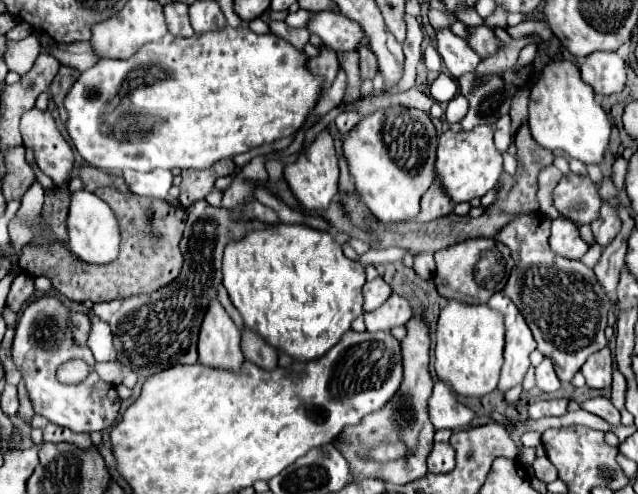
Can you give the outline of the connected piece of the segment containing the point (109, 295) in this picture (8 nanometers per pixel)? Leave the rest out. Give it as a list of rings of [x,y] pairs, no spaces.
[[[97,189],[97,197],[101,197],[115,211],[121,225],[121,253],[113,263],[107,265],[89,265],[75,259],[63,245],[27,245],[21,249],[21,269],[31,277],[47,275],[55,289],[69,297],[71,301],[111,301],[123,299],[127,295],[153,293],[159,287],[171,283],[183,265],[183,257],[179,251],[179,241],[183,237],[187,213],[185,209],[175,209],[167,201],[159,201],[153,197],[139,195],[123,195],[117,189]]]

